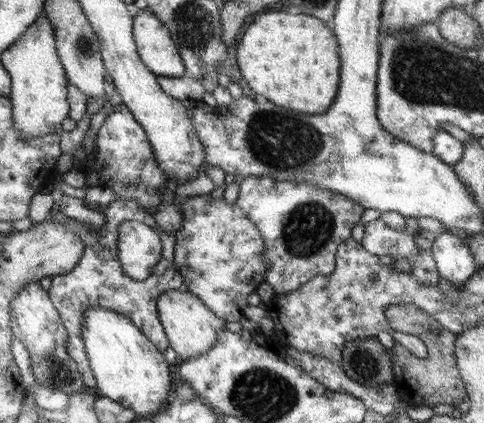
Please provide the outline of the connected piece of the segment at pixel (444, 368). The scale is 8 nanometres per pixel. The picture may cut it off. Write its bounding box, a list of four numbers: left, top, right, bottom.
[384,304,468,407]

